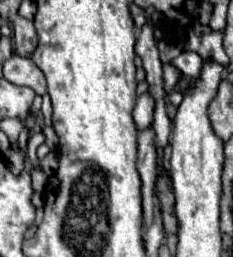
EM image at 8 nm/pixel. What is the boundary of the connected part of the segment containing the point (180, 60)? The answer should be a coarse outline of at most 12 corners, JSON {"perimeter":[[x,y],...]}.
{"perimeter":[[190,50],[174,58],[172,64],[184,76],[197,78],[202,58]]}

